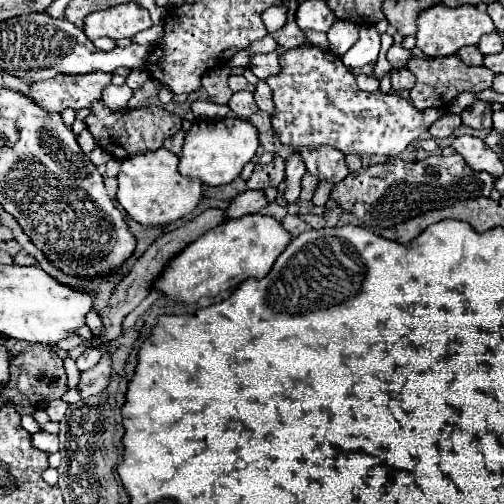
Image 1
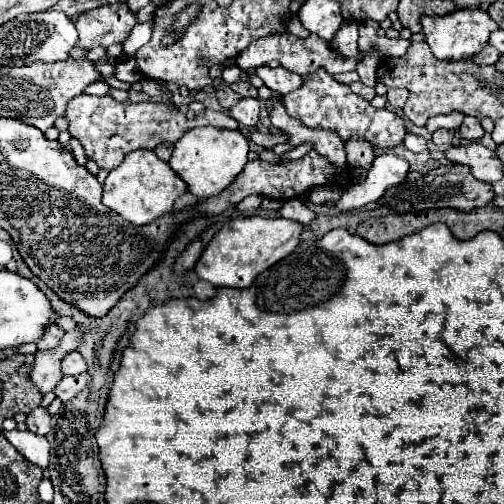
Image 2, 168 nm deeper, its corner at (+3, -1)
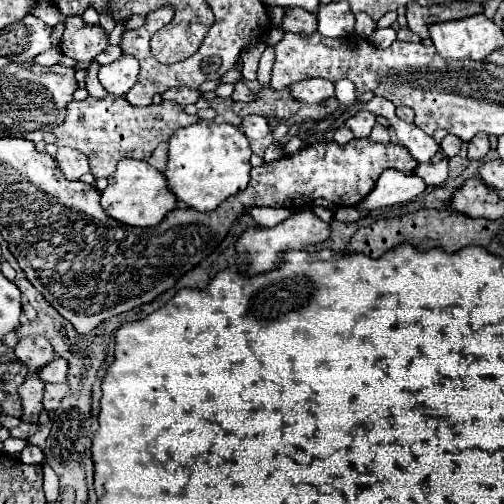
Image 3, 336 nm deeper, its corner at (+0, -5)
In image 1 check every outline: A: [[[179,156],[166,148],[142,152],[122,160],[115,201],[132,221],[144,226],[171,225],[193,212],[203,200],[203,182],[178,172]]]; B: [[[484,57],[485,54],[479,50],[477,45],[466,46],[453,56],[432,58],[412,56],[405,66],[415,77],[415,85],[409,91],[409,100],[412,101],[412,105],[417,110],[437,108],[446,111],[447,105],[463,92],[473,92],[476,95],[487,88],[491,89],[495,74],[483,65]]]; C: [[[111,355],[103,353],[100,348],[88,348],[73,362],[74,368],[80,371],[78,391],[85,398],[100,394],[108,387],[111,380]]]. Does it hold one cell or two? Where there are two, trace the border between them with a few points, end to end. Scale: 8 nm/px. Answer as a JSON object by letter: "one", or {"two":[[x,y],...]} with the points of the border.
{"A":"one","B":{"two":[[456,55],[468,65],[482,65]]},"C":{"two":[[103,353],[94,365],[80,371]]}}

